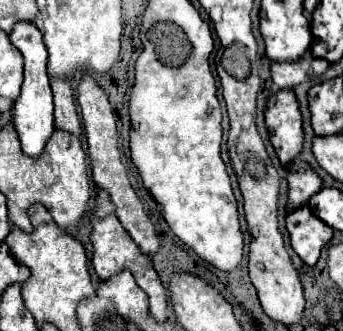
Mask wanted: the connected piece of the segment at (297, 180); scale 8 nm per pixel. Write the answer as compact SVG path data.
M301 158L289 166L287 180L289 180L289 204L287 204L289 212L305 206L311 200L311 196L315 196L323 188L321 178Z

